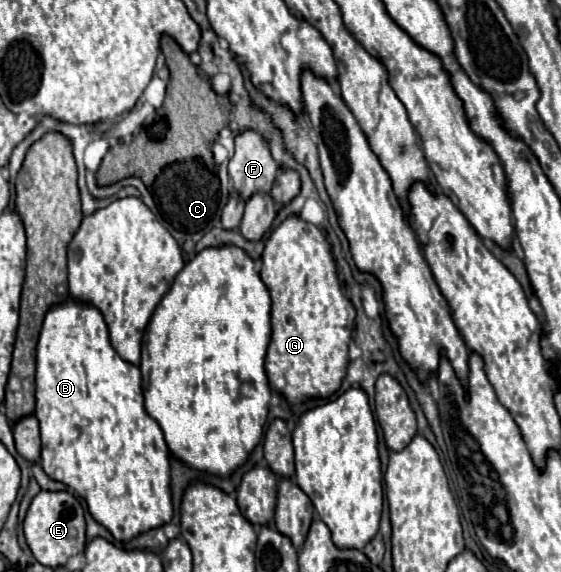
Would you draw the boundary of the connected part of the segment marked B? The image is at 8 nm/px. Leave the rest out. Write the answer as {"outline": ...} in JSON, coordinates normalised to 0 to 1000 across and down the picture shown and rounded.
{"outline":[[[121,521],[114,531],[100,531],[82,545],[75,577],[71,577],[71,591],[68,591],[68,605],[64,605],[64,731],[71,738],[71,759],[75,759],[75,818],[78,825],[96,836],[114,843],[121,853],[128,853],[132,860],[139,860],[153,881],[160,899],[168,902],[171,913],[178,913],[182,920],[189,920],[200,937],[207,944],[228,948],[235,944],[242,934],[260,930],[267,923],[289,920],[296,913],[307,909],[307,871],[303,871],[303,787],[299,776],[292,769],[292,755],[285,748],[285,741],[264,727],[260,713],[257,713],[257,692],[253,692],[253,661],[250,661],[250,643],[217,629],[210,622],[210,615],[196,605],[193,594],[193,573],[189,563],[178,549],[175,538],[168,538],[157,528],[143,528],[132,521]]]}

